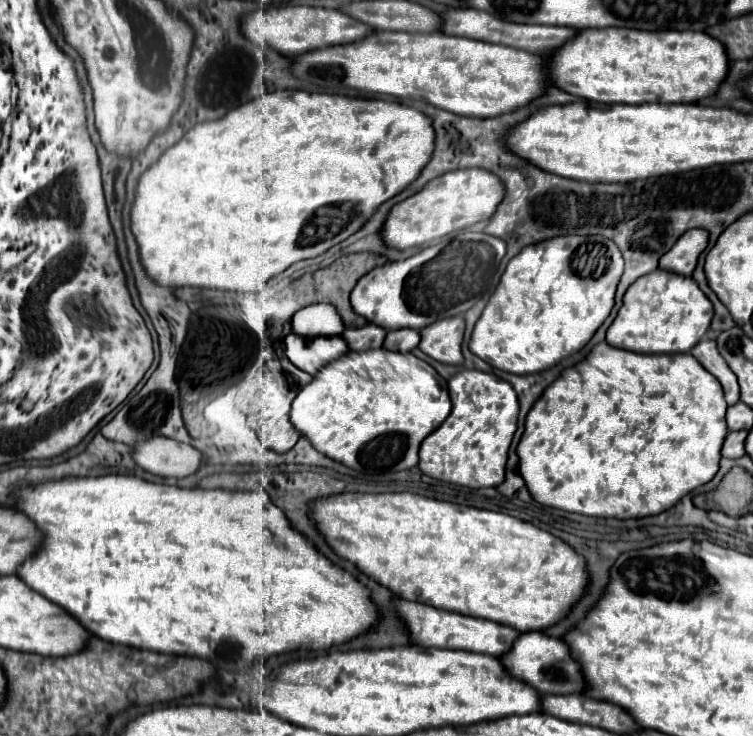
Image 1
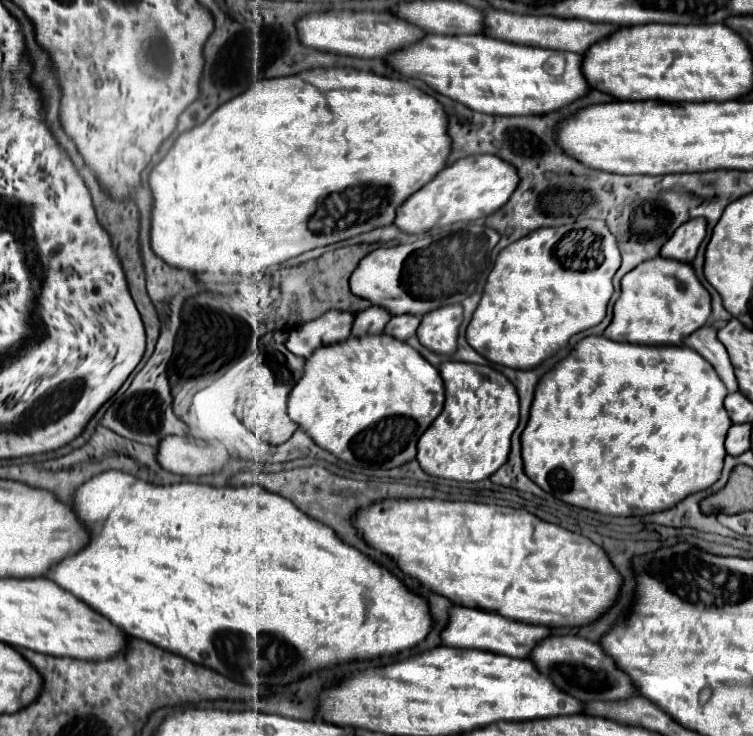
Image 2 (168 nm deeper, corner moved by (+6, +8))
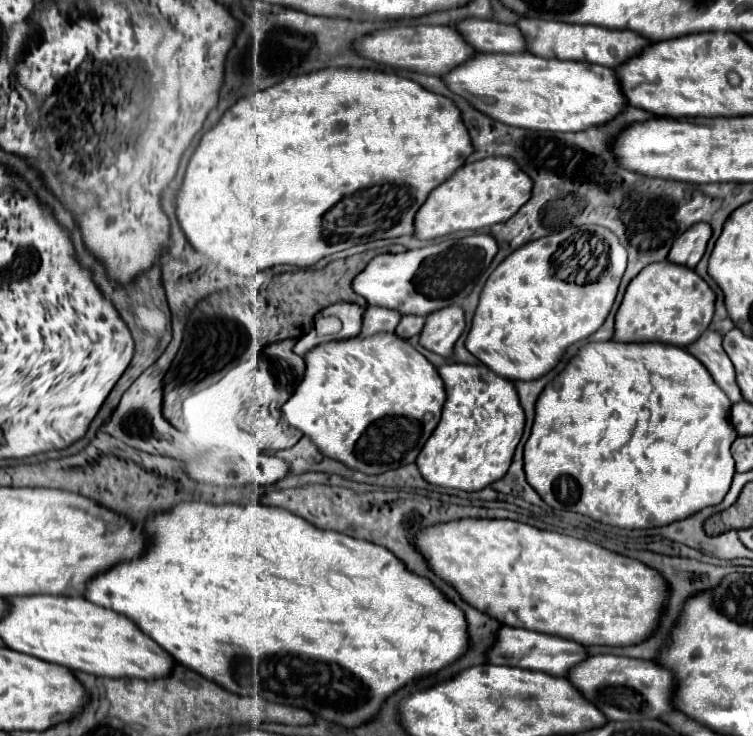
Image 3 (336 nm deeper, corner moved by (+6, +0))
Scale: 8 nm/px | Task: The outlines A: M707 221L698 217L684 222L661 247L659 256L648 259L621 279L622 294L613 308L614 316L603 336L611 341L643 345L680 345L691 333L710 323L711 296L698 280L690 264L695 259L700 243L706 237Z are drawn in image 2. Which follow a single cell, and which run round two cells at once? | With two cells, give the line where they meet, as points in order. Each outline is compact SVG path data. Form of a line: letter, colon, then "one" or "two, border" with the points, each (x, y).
A: two, border (659, 256), (674, 259), (689, 263)

